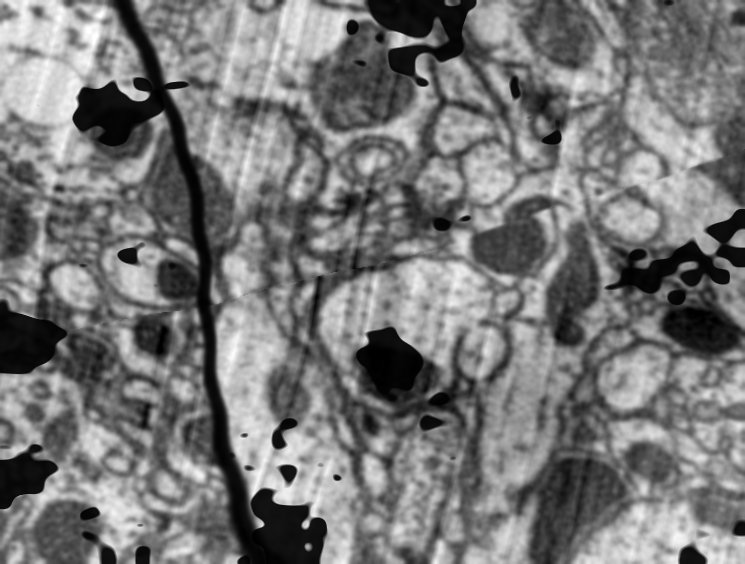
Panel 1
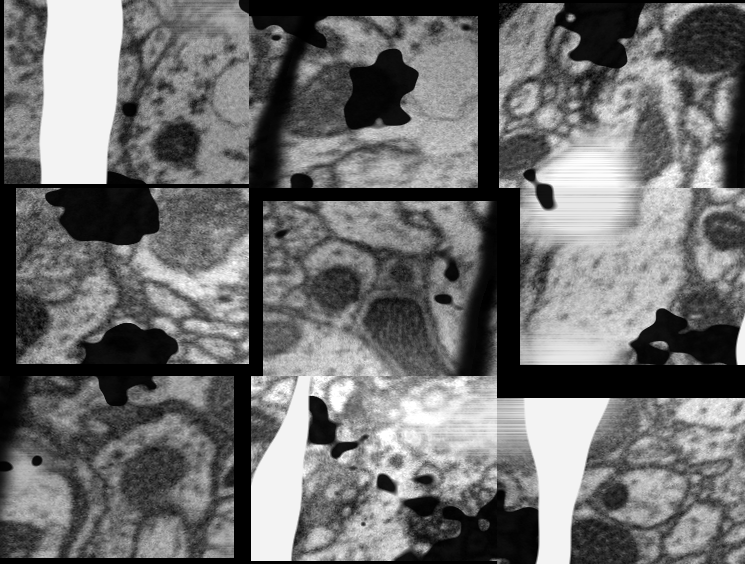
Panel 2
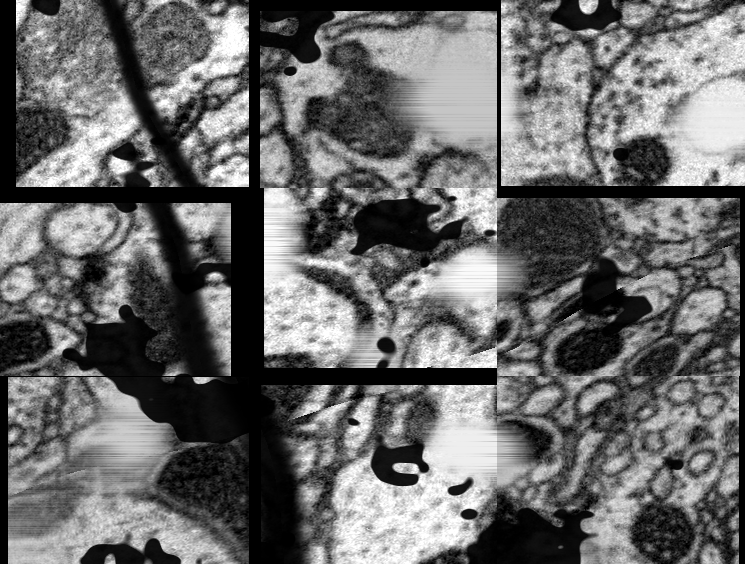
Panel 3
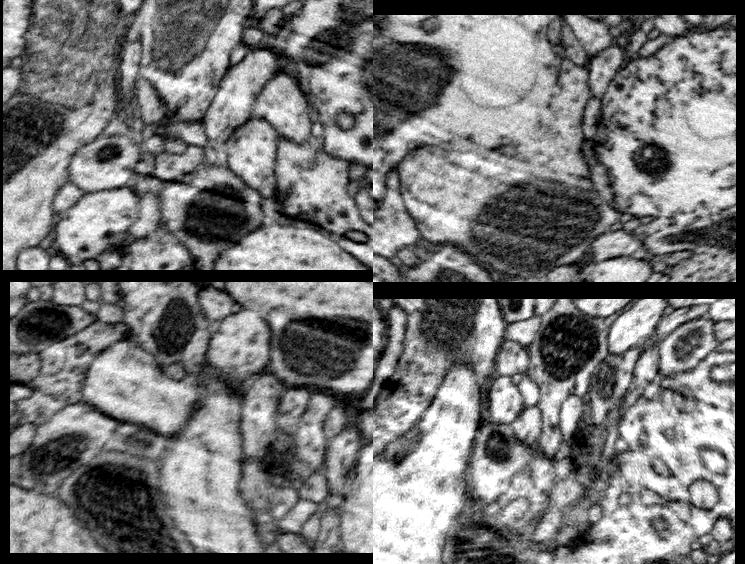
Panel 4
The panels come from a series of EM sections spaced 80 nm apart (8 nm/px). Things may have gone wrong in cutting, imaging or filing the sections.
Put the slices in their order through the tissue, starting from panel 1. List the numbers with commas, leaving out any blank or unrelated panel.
1, 3, 2, 4

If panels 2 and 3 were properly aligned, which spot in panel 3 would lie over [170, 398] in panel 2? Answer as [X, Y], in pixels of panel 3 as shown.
[465, 237]

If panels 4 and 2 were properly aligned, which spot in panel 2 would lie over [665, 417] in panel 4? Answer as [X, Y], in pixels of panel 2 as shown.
[460, 399]

